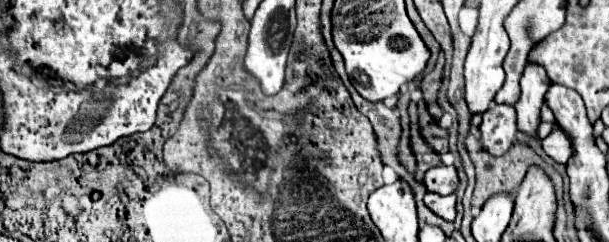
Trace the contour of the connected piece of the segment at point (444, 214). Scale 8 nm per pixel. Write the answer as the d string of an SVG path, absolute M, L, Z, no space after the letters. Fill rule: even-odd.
M426 193L426 195L424 195L424 205L426 205L432 213L436 213L438 217L442 217L444 221L454 221L454 217L456 217L456 209L454 209L454 205L456 205L456 195L454 195L454 193L448 195L448 197L440 197L440 195L436 195L436 193Z

